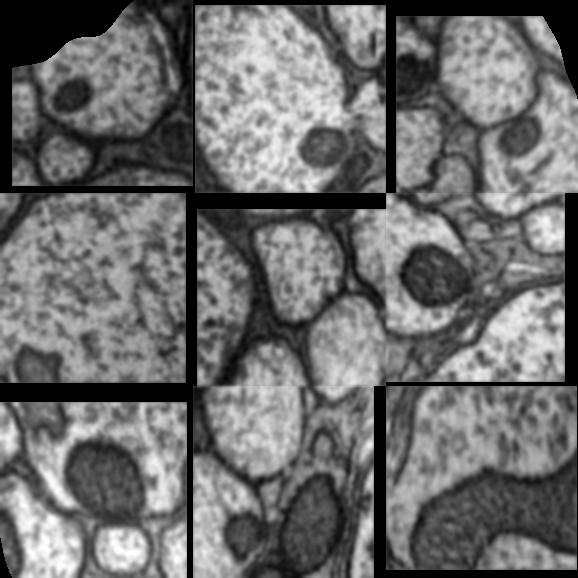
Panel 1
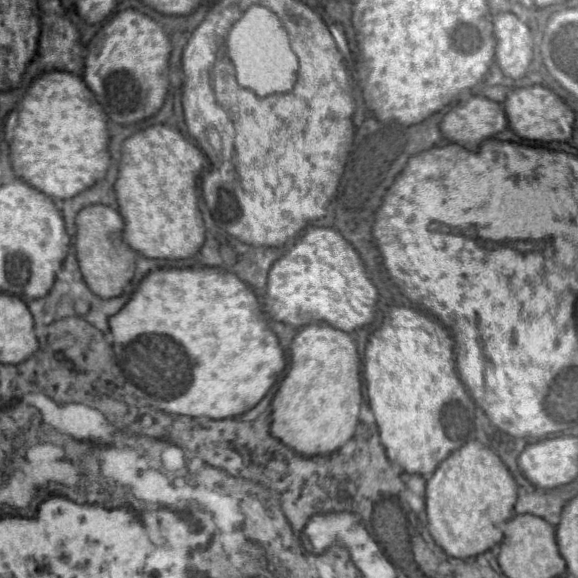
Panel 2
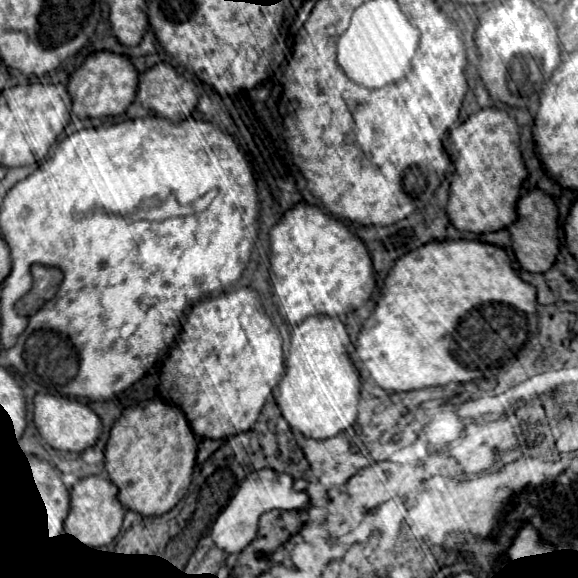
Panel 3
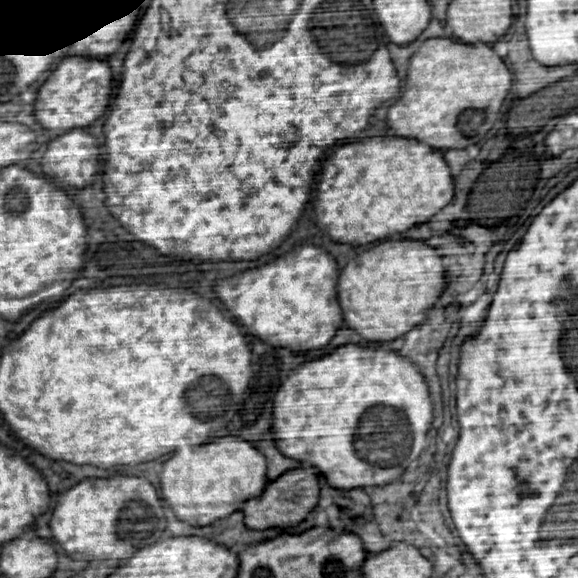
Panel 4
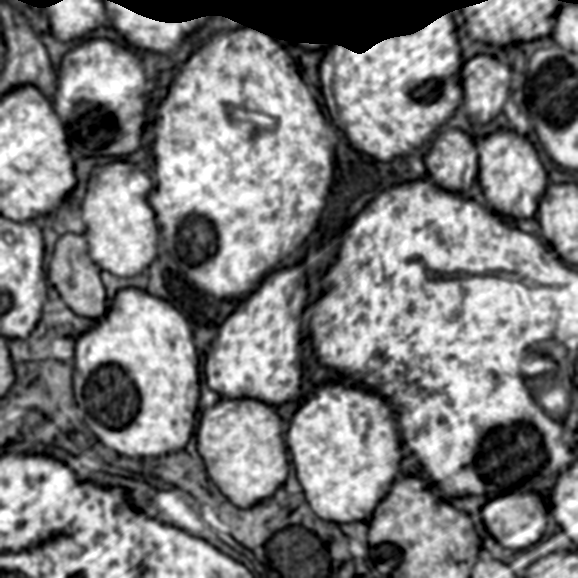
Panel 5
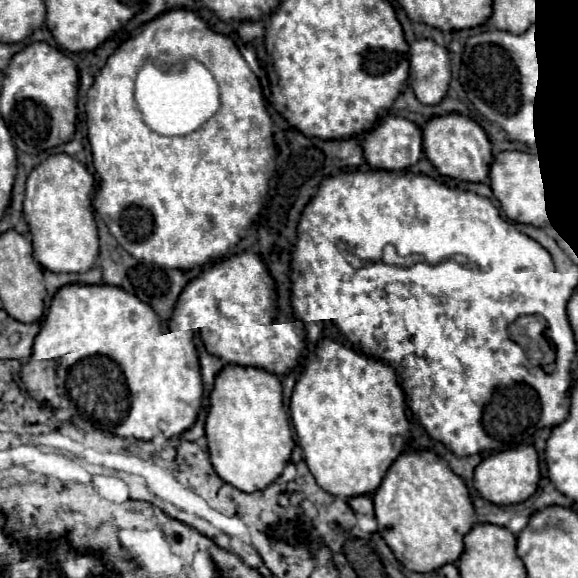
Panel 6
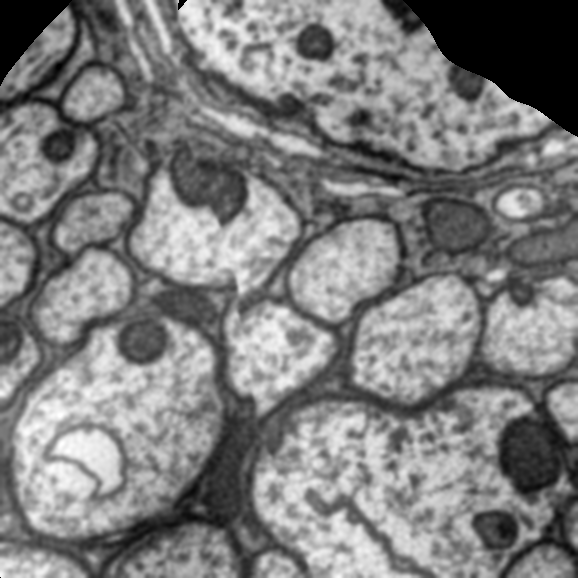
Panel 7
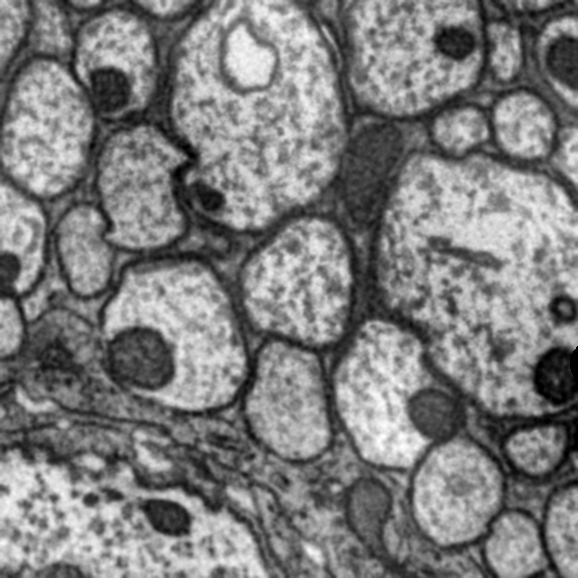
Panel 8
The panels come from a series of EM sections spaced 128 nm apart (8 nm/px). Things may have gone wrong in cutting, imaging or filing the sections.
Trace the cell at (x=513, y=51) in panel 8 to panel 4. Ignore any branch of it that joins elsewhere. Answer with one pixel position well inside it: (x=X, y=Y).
(x=3, y=142)

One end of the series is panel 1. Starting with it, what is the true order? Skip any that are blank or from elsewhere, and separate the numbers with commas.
1, 4, 5, 7, 6, 3, 2, 8

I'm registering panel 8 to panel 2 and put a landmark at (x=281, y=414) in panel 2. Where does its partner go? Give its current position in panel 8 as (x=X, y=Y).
(x=252, y=420)

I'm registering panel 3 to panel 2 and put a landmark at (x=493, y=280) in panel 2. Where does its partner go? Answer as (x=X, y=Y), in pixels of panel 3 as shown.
(x=146, y=253)

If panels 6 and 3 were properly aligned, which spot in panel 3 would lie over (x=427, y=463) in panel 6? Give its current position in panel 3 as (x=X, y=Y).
(x=147, y=410)

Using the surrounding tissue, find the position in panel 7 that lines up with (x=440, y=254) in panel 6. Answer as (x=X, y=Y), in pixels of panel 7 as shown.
(x=392, y=549)

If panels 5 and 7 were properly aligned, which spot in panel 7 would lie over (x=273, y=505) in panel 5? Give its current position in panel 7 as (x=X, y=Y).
(x=406, y=247)

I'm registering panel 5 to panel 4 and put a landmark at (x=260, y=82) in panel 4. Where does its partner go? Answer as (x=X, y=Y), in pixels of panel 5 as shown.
(x=475, y=359)

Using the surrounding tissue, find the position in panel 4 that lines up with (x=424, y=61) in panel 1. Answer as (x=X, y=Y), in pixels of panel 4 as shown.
(x=132, y=546)

